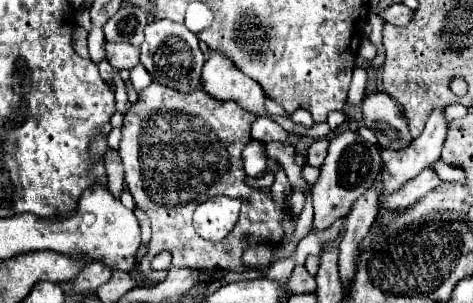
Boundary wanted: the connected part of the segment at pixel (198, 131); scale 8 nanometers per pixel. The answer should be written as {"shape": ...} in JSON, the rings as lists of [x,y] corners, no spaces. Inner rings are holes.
{"shape":[[[150,83],[144,91],[140,91],[138,103],[134,103],[128,113],[124,115],[124,127],[122,127],[122,145],[120,145],[120,157],[124,165],[124,181],[126,187],[130,189],[136,205],[150,217],[152,221],[152,241],[150,249],[140,261],[138,269],[134,275],[140,275],[140,279],[148,285],[160,283],[166,279],[168,271],[156,271],[152,269],[152,259],[168,251],[172,255],[172,265],[174,267],[190,267],[190,269],[224,269],[224,271],[246,271],[242,265],[242,253],[250,245],[258,243],[272,243],[276,245],[284,233],[282,233],[282,219],[284,211],[276,207],[272,201],[272,195],[268,189],[254,189],[244,183],[244,167],[242,167],[242,149],[246,143],[250,143],[250,123],[256,117],[252,113],[246,113],[240,109],[234,101],[222,103],[212,99],[204,91],[192,91],[192,93],[180,93],[170,87],[164,87],[160,83]],[[214,195],[228,195],[228,197],[240,197],[246,203],[242,203],[240,209],[240,219],[232,233],[220,241],[204,241],[200,235],[196,235],[192,227],[192,213],[198,203],[206,201],[208,197]],[[244,235],[250,235],[248,241],[244,241]]]}

